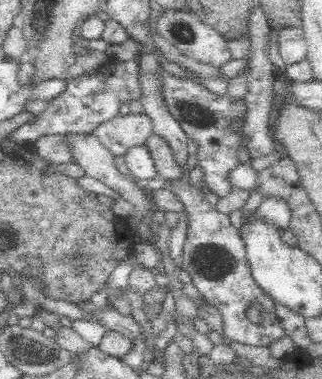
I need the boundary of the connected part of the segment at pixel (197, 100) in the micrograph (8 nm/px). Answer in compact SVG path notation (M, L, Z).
M161 66L153 68L148 75L156 81L156 93L162 102L167 113L183 128L187 137L197 143L197 157L199 165L205 171L206 190L213 190L223 197L231 186L225 179L227 171L237 166L235 161L235 144L241 138L241 132L229 133L227 127L237 115L245 113L245 101L230 103L226 96L219 97L209 92L203 84L183 74L167 72Z

